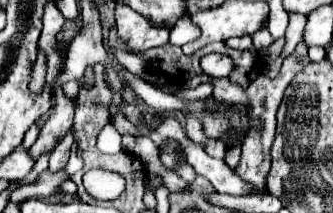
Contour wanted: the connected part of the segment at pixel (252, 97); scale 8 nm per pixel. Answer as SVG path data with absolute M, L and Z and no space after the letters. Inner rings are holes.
M301 39L297 43L297 49L283 61L283 67L281 67L281 73L275 77L275 79L269 79L267 75L261 75L257 77L257 81L251 81L247 89L241 89L239 85L231 85L229 79L221 77L209 77L209 75L197 75L193 79L187 81L187 87L195 89L197 85L201 83L211 83L213 85L213 97L219 99L219 101L225 101L225 103L247 103L249 105L249 117L253 121L253 129L247 131L247 137L243 141L243 149L241 149L241 161L239 165L233 169L245 183L253 185L251 193L265 193L267 191L267 185L265 185L265 179L267 179L267 173L269 173L269 167L271 167L271 145L273 145L273 139L275 139L275 113L279 109L279 103L281 103L281 97L287 89L287 85L291 83L291 79L305 67L309 65L309 55L307 55L307 43Z

